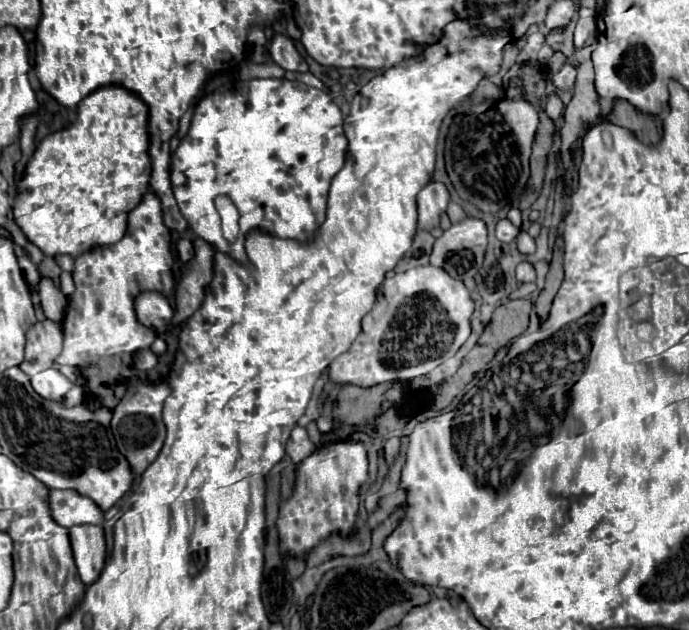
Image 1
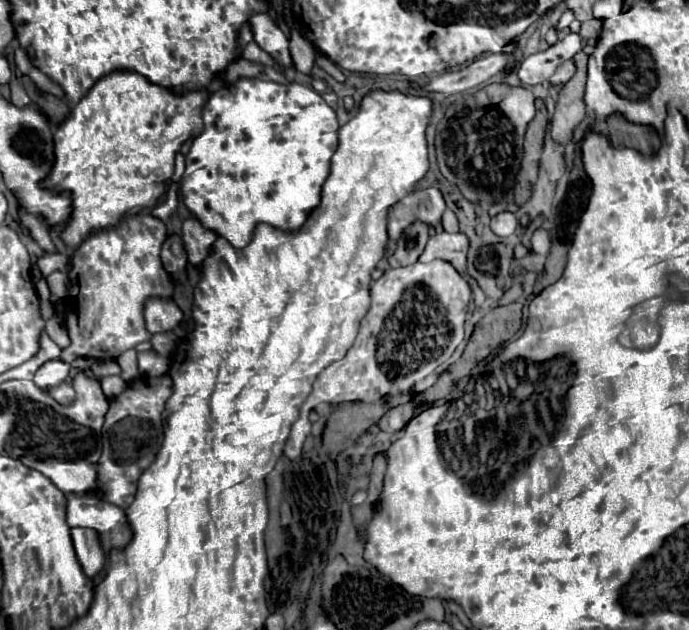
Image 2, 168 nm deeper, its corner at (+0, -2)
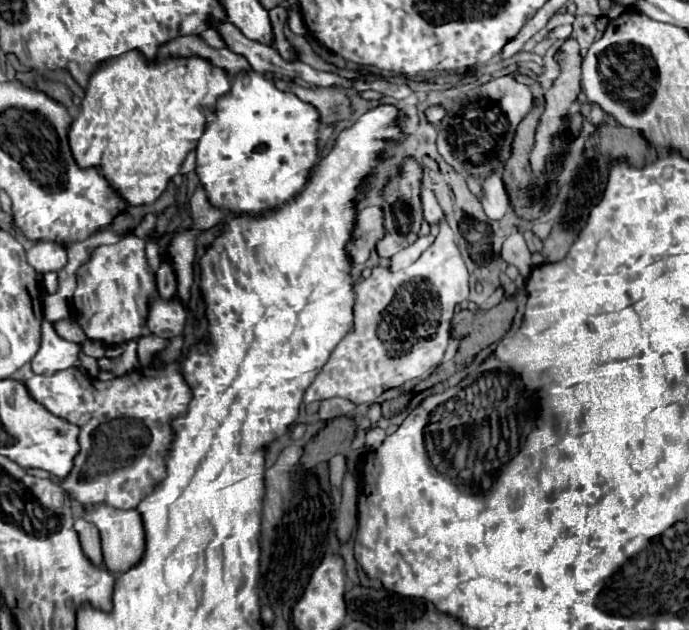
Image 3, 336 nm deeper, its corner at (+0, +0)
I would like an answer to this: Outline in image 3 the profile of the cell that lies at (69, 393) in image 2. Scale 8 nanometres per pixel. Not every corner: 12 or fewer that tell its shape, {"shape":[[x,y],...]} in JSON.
{"shape":[[181,361],[101,381],[33,375],[33,401],[79,427],[65,479],[81,505],[135,509],[167,477]]}

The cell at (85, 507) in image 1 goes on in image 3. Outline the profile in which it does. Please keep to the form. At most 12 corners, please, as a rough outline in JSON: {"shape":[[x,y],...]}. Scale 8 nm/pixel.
{"shape":[[85,507],[105,567],[125,573],[145,553],[139,511]]}

